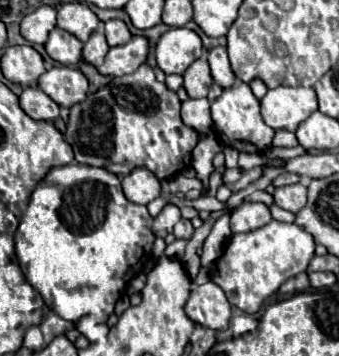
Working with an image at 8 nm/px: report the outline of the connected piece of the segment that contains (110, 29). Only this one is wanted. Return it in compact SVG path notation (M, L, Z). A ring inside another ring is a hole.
M111 19L111 21L105 21L105 37L107 37L107 43L111 47L117 47L117 45L123 45L131 39L131 33L127 29L127 25L119 19Z

